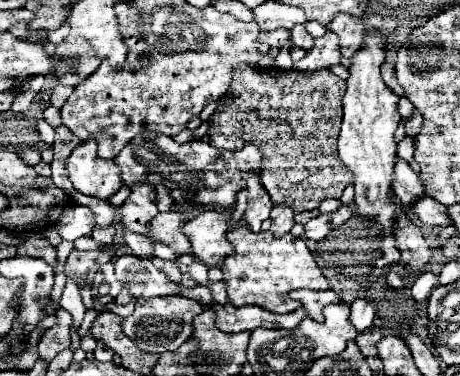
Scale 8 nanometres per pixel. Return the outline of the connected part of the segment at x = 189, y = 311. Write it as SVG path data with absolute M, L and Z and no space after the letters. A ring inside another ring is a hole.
M183 296L141 298L135 304L135 312L123 318L121 328L123 328L123 334L131 338L139 350L151 352L151 354L163 354L167 350L177 350L191 336L191 322L203 310L205 308L199 302Z

